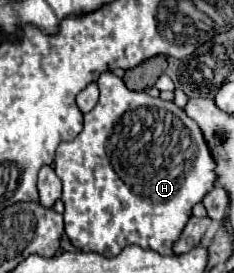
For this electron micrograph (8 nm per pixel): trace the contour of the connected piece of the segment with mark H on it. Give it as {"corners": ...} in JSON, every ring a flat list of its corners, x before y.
{"corners":[[106,71,98,77,98,87,100,87,100,99,98,99,98,105,84,115,84,129,80,131,80,135,72,141,66,141,62,143,58,149,56,149,56,159,54,159,54,169,56,169,56,175,60,177,62,181,62,201,64,201,64,231,70,239,70,243,80,249,80,251,94,251,94,253,100,253,104,257,116,257,124,247,128,245,138,245,142,249,150,249,150,251,156,251,160,255,168,255,172,253,172,245,174,241,180,237,186,221,190,219,192,215,192,207,196,203,200,203,204,199,204,195,216,185,216,161,214,161,214,155,200,131,200,127,184,113,184,109,176,107,174,101,162,101,162,99,154,99,150,97,146,91,130,91,122,79,118,79,114,73]]}

